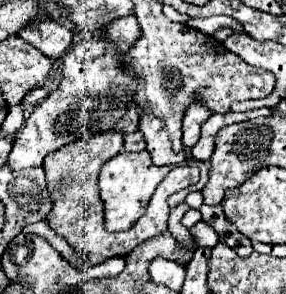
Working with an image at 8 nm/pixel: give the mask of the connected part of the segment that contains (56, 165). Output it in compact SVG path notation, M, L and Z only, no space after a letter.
M116 130L96 134L92 140L78 140L70 146L62 146L62 150L56 150L54 154L46 156L44 170L46 170L46 188L52 198L52 210L46 216L48 226L62 236L78 254L80 258L80 270L92 268L100 262L106 262L112 256L126 256L130 250L134 250L138 244L162 234L162 230L168 228L168 218L170 218L170 206L168 206L168 196L174 192L180 192L192 184L198 182L198 168L196 166L178 166L174 168L164 180L157 186L150 206L146 214L136 222L134 228L126 232L106 232L104 228L104 204L100 198L100 188L98 188L98 174L102 166L118 156L124 146L124 134L118 134Z

